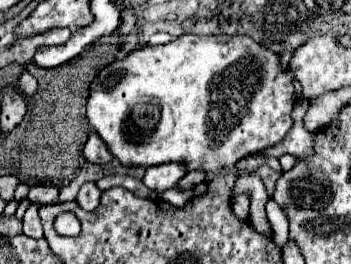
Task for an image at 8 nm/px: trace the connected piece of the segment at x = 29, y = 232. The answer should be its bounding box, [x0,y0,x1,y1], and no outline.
[24,204,42,238]

